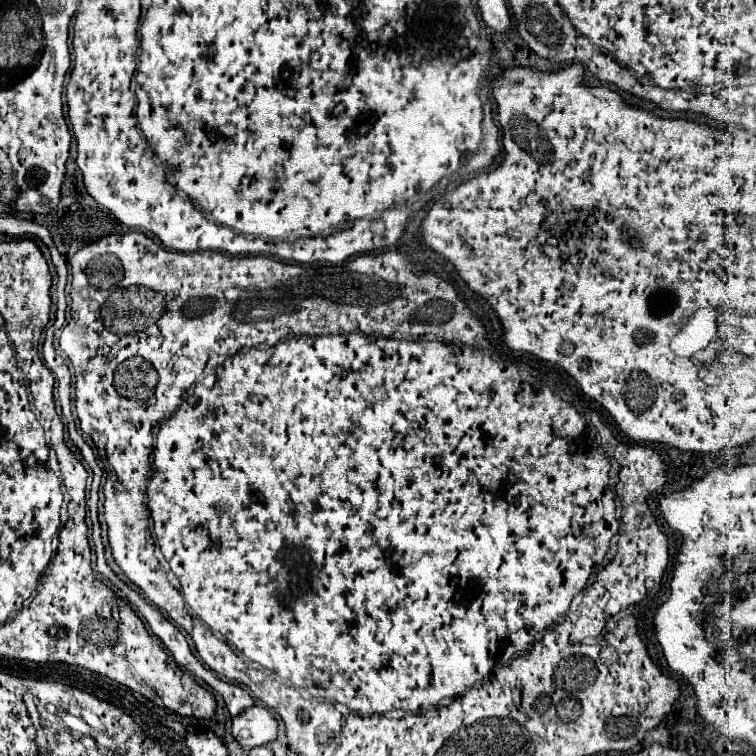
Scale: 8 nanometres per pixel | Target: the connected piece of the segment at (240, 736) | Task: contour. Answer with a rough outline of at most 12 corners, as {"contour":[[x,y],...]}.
{"contour":[[251,706],[233,718],[233,736],[243,748],[277,736],[267,708]]}

